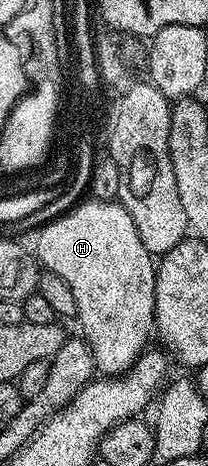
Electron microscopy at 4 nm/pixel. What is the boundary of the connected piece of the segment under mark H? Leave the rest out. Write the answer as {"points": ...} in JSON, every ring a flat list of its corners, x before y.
{"points":[[116,200,112,202,88,201,82,201,60,217,54,218,52,222,48,222,40,227,39,233,36,235,38,238,35,257,37,262,45,270,55,272,55,276,61,277,70,286,71,292,75,296,75,308,77,309,75,322,76,325,81,325,81,330,79,330,80,337,84,338,86,344,91,348,94,367,106,375,113,376,118,372,128,371,129,367,136,364,143,351,150,345,149,334,151,338,155,330,152,314,155,312,155,280,157,279,157,268,154,255,150,254,147,248,143,248,143,240,139,240,139,232,135,232,135,220,131,220,131,216,127,216,127,212,121,207,120,202]]}

